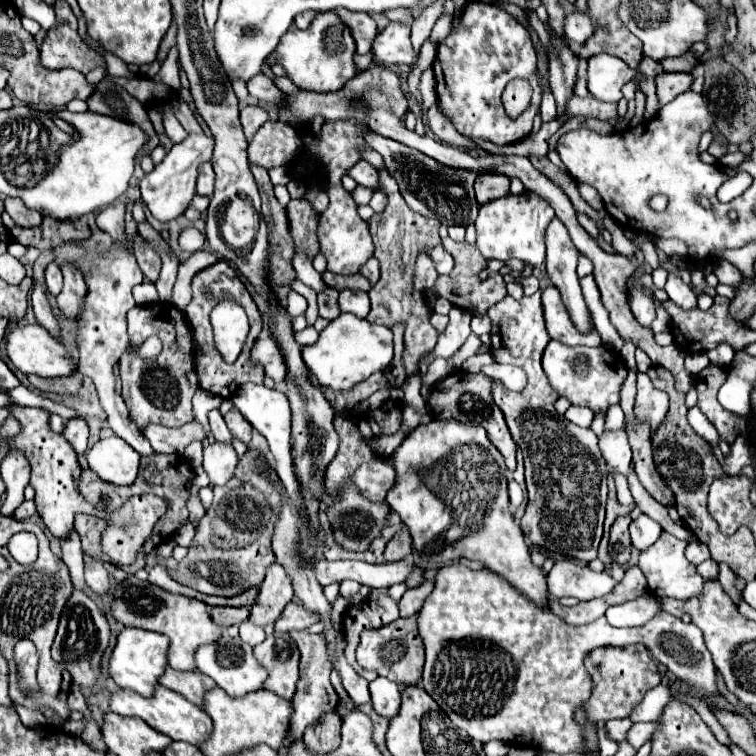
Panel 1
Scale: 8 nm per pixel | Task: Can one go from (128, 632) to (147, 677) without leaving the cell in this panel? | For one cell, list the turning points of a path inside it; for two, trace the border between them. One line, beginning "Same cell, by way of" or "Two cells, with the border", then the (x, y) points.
Same cell, by way of (138, 653)

